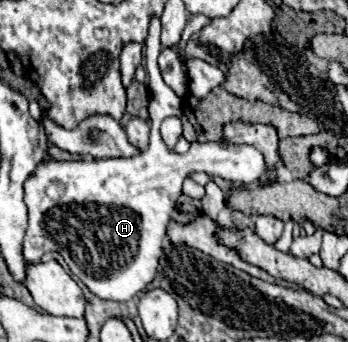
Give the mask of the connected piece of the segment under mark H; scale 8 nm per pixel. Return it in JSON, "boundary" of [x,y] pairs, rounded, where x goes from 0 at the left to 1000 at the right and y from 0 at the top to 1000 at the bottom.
{"boundary":[[[437,47],[420,105],[420,211],[431,222],[431,351],[437,351],[437,409],[431,433],[379,462],[305,462],[305,468],[155,468],[126,462],[103,497],[69,532],[69,591],[80,602],[80,673],[69,690],[69,754],[80,766],[109,766],[126,737],[172,737],[201,789],[293,877],[374,877],[408,854],[448,807],[454,754],[466,731],[466,702],[477,690],[477,661],[489,626],[506,608],[506,579],[523,567],[523,532],[552,503],[592,503],[603,515],[632,515],[678,538],[736,532],[759,509],[759,462],[724,427],[678,427],[655,415],[552,415],[552,439],[534,450],[506,450],[489,439],[460,398],[460,357],[477,339],[511,333],[523,322],[523,287],[483,257],[460,222],[454,158],[460,129],[460,53]]]}

